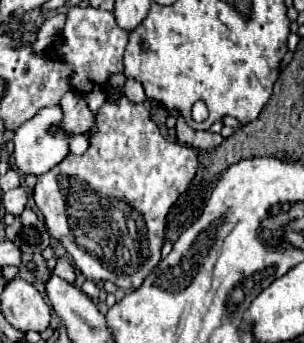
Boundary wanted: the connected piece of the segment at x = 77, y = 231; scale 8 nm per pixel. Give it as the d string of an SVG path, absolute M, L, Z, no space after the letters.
M124 95L120 103L104 103L98 109L96 133L88 137L86 153L68 153L60 165L40 175L34 187L34 201L44 215L50 235L64 245L68 255L74 255L74 265L84 277L92 281L112 281L116 287L130 291L138 289L158 265L166 215L182 191L188 189L198 169L198 155L194 149L166 141L150 119L150 109L150 99L134 105Z

